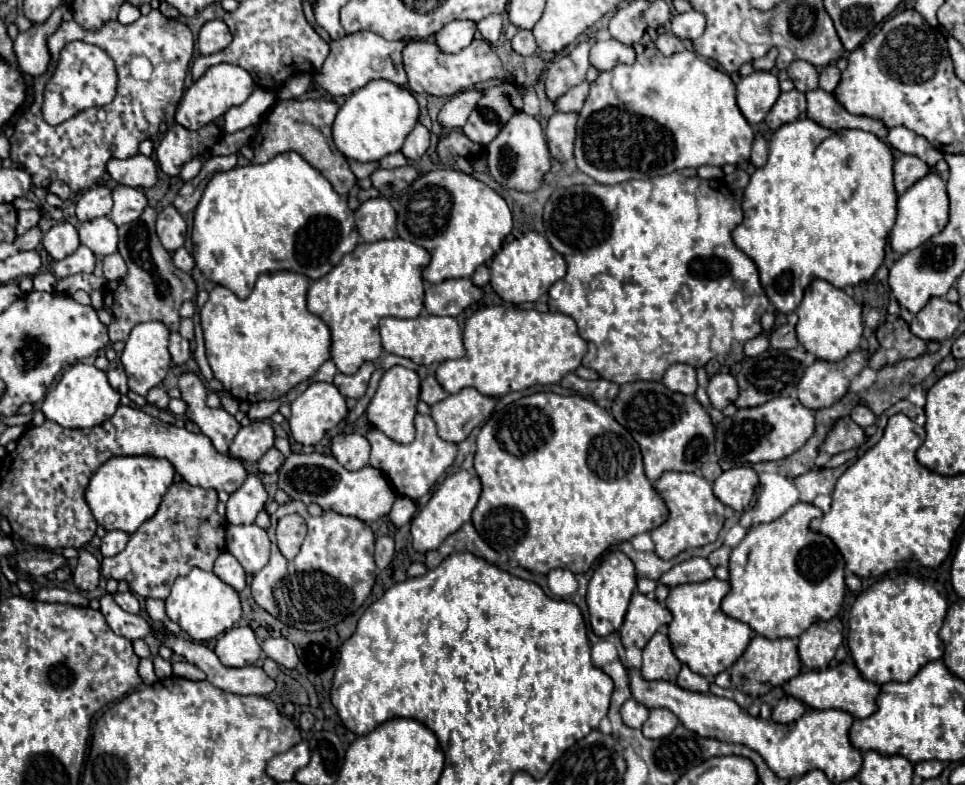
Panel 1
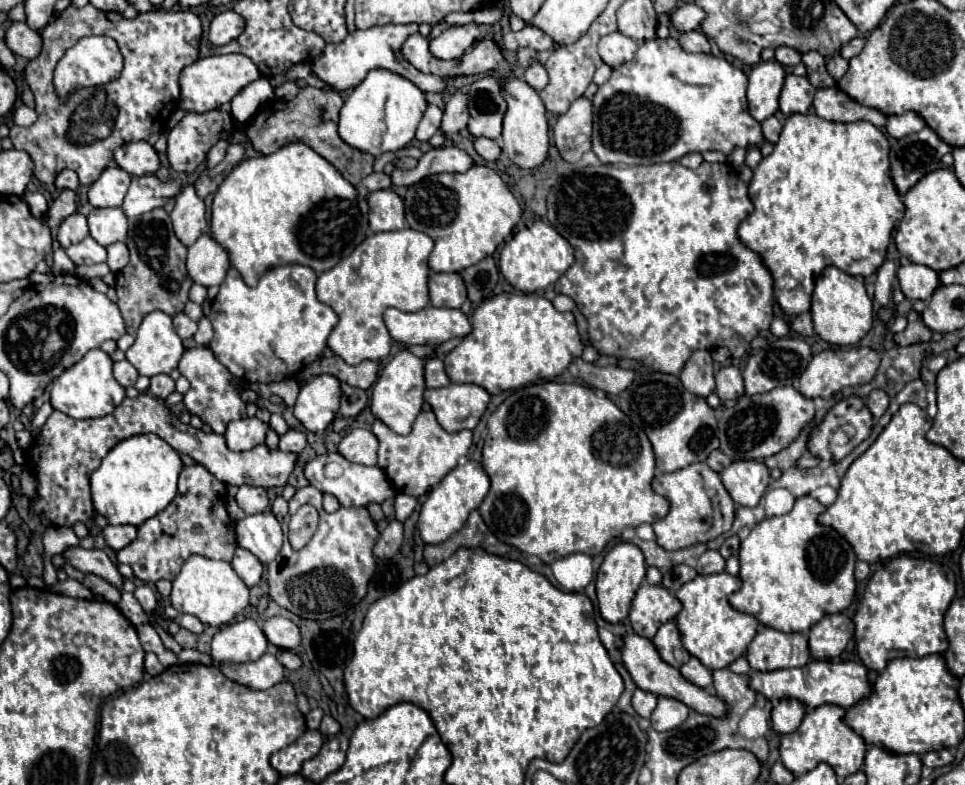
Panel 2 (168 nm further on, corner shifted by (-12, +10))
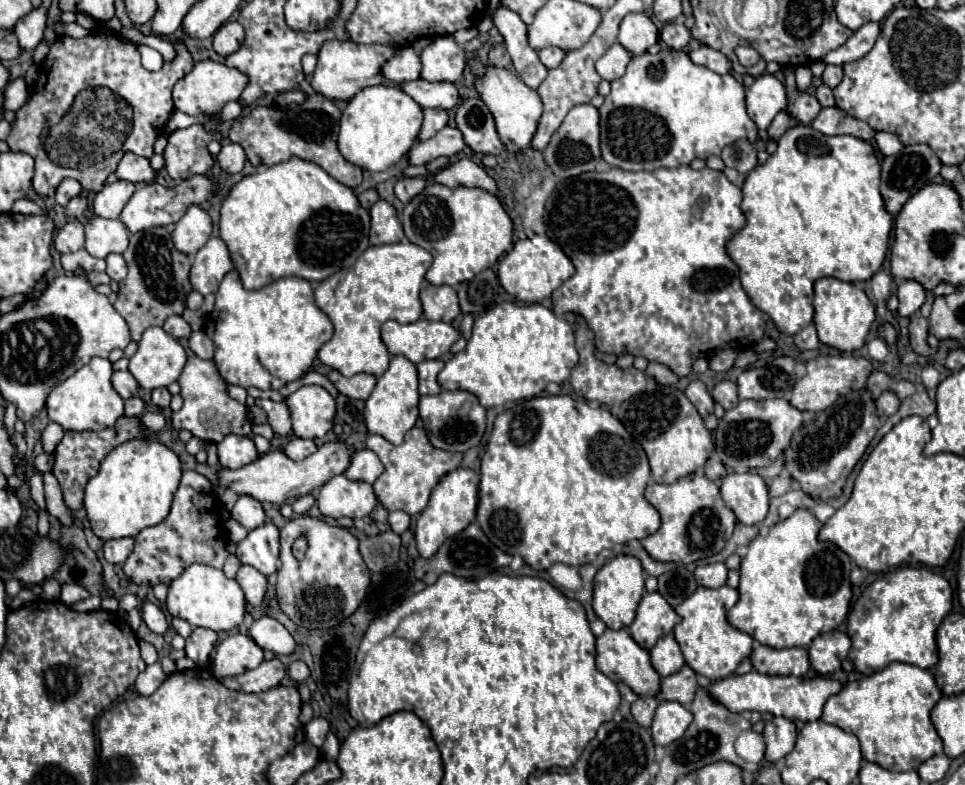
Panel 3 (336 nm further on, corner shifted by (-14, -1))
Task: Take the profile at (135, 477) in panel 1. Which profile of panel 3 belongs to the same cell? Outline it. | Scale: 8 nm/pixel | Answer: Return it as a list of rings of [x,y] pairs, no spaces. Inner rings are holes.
[[[130,440],[116,446],[102,462],[96,476],[84,488],[84,510],[92,532],[100,540],[136,536],[140,530],[160,524],[180,484],[182,468],[178,456],[158,440]]]

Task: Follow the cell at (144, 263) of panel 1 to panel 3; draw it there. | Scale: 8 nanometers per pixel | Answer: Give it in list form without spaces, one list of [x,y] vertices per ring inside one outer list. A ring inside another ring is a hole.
[[[162,226],[130,234],[130,246],[122,254],[128,264],[128,276],[120,282],[118,300],[114,308],[128,322],[134,342],[140,342],[140,336],[150,326],[162,326],[164,320],[172,314],[182,314],[186,308],[186,296],[190,294],[190,258],[178,252],[172,244],[170,232]]]

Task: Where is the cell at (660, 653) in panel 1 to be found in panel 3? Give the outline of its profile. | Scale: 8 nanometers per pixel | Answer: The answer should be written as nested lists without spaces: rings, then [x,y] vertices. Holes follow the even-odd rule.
[[[672,634],[662,636],[650,650],[650,660],[660,676],[670,676],[684,666],[684,656]]]

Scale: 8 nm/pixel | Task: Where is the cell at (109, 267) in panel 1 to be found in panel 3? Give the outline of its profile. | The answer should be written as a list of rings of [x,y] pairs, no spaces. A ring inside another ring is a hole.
[[[122,254],[106,256],[106,274],[116,282],[120,282],[126,276],[126,262],[124,262]]]

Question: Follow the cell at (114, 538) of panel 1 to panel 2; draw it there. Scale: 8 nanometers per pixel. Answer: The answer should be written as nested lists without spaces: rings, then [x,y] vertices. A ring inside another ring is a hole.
[[[106,525],[104,539],[108,547],[112,547],[114,551],[120,551],[136,539],[136,527],[134,525]]]

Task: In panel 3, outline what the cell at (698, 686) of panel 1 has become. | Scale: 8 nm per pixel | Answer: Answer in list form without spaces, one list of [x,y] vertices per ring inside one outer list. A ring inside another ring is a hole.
[[[682,666],[678,672],[660,678],[660,690],[656,700],[676,700],[680,704],[690,704],[696,692],[696,674],[690,666]]]

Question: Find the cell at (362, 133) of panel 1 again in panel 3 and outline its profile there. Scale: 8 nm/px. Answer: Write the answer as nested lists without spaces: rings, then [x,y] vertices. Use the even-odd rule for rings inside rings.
[[[368,86],[350,98],[340,116],[340,154],[368,172],[382,172],[394,166],[418,140],[422,128],[422,106],[396,86]]]

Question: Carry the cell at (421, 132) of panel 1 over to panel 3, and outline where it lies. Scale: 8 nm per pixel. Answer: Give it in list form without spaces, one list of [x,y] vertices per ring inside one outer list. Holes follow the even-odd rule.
[[[426,108],[424,110],[424,124],[418,134],[418,140],[428,140],[436,132],[440,132],[448,124],[448,112],[440,108]]]

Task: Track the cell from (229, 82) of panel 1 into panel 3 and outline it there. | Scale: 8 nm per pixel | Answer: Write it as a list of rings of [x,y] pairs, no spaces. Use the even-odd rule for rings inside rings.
[[[200,60],[182,80],[176,82],[172,98],[174,98],[174,106],[186,114],[192,114],[192,116],[202,114],[202,112],[214,114],[226,102],[236,100],[242,94],[246,84],[248,84],[248,78],[242,72],[238,72],[236,68],[228,68],[226,64],[214,62],[214,60]]]

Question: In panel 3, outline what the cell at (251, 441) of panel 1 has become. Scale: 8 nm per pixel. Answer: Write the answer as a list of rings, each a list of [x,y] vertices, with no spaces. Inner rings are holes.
[[[230,434],[222,442],[218,442],[216,446],[218,446],[220,466],[230,468],[230,470],[238,470],[238,468],[242,468],[258,458],[256,446],[248,436]]]

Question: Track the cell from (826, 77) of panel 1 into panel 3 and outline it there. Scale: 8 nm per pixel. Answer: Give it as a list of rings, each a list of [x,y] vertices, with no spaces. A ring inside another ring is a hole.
[[[828,64],[824,74],[822,74],[822,82],[830,88],[836,88],[840,84],[840,80],[842,80],[842,66],[830,66]]]

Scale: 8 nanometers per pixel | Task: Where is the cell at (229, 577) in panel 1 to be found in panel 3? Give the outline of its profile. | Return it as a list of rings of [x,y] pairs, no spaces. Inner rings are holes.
[[[242,566],[236,574],[236,582],[240,584],[240,588],[244,590],[244,596],[246,596],[246,602],[250,606],[260,606],[262,600],[264,600],[264,594],[266,594],[266,576],[260,574],[256,568],[252,566]]]

